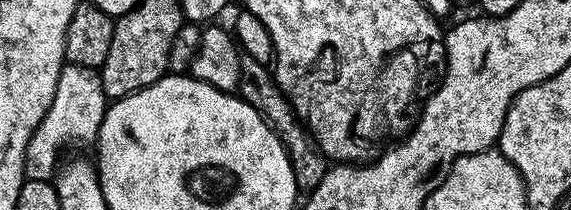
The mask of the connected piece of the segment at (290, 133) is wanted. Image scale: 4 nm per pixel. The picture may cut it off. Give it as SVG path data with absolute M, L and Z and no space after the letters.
M246 55L240 57L240 74L243 83L248 83L248 89L242 92L243 99L247 100L258 110L258 114L276 132L276 137L280 139L282 146L290 160L290 166L296 179L296 187L301 193L313 192L322 182L322 178L328 172L330 161L324 155L324 151L316 145L316 139L308 131L305 121L297 116L288 99L280 93L280 87L276 85L275 79L265 65L260 64L254 58Z

